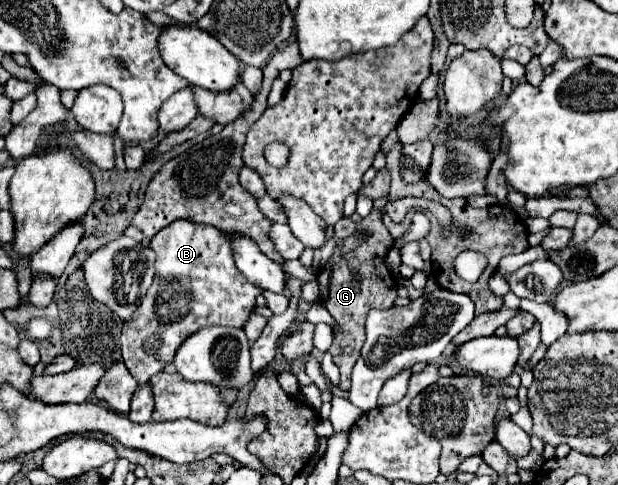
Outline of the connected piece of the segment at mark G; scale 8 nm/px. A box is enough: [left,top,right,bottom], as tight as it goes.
[317,208,397,390]

